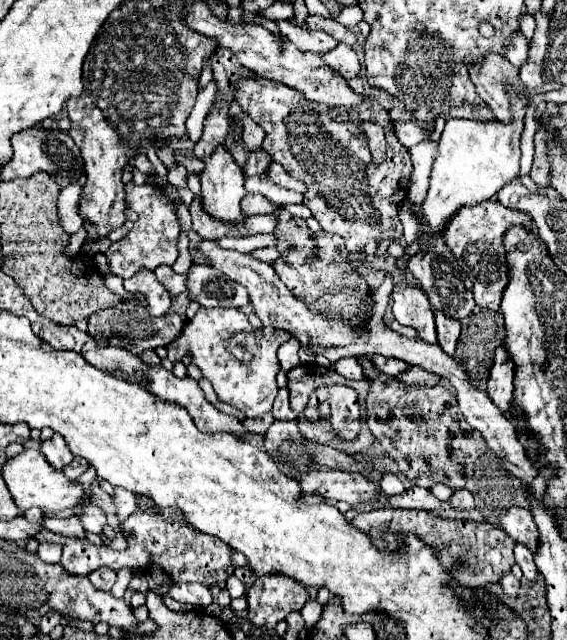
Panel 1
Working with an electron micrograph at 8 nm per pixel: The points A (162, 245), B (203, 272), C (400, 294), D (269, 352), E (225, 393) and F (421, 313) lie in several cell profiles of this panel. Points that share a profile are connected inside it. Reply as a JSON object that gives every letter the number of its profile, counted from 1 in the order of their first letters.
{"A":1,"B":2,"C":3,"D":4,"E":4,"F":3}

